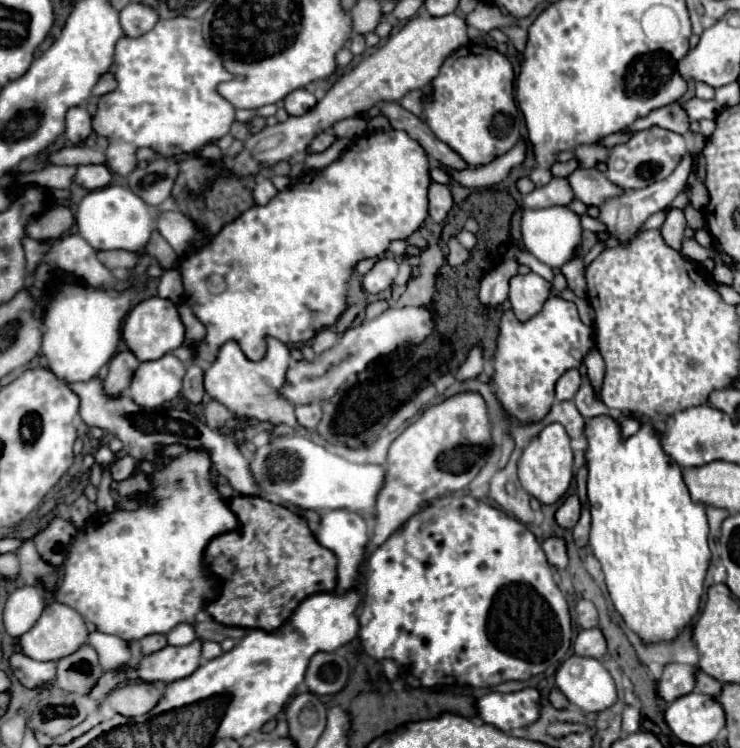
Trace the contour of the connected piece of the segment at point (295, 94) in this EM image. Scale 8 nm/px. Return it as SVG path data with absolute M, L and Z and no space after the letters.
M299 88L299 90L293 90L291 94L287 94L287 98L285 98L285 110L291 116L301 116L307 110L311 110L315 106L315 102L317 102L317 98L311 92L307 92L305 88Z

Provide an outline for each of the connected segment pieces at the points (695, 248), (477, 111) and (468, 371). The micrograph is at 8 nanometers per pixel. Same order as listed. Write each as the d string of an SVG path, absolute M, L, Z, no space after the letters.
M694 238L684 239L680 252L685 258L692 262L702 263L707 258L711 258L716 265L723 264L723 260L718 258L715 252L701 246Z
M469 42L455 50L443 62L439 74L425 88L425 92L431 90L431 102L425 102L425 124L433 130L435 138L447 142L447 146L451 146L467 162L467 166L489 164L497 156L509 152L519 140L519 132L515 128L517 106L513 98L513 80L515 72L507 56L503 56L495 48Z
M473 348L465 360L465 364L459 368L459 372L455 374L457 382L465 382L475 378L483 368L483 358L481 358L481 348Z

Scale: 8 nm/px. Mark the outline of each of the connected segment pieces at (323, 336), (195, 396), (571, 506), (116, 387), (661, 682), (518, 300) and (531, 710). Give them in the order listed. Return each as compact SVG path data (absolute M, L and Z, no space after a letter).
M323 328L323 330L319 330L319 332L315 334L315 338L311 340L311 346L313 346L313 350L315 350L317 354L321 354L321 352L325 352L327 348L335 346L337 338L339 338L337 332L333 332L331 328Z
M191 362L187 364L187 374L183 378L183 394L189 402L203 402L205 398L205 390L203 390L203 370L199 364Z
M569 496L569 498L559 506L559 510L557 510L557 514L555 514L555 520L557 520L557 524L559 524L561 528L571 530L571 528L577 524L579 514L581 514L579 498L577 498L577 496Z
M129 350L113 356L113 360L109 362L109 374L103 380L103 392L109 398L121 396L129 388L137 366L139 366L139 360Z
M667 664L657 680L657 694L669 704L675 698L689 694L695 686L695 668L687 664Z
M535 272L517 274L511 278L509 300L519 320L529 320L531 316L535 316L543 308L549 294L551 294L551 284Z
M525 688L511 694L489 692L477 698L477 710L483 722L507 732L511 728L521 728L539 718L539 692L535 688Z

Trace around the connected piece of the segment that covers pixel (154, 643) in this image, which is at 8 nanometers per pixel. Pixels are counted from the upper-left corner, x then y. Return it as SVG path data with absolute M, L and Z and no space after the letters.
M151 634L151 636L145 636L139 640L139 646L141 646L141 652L143 654L153 654L161 648L165 648L169 642L167 642L167 636L165 634Z

